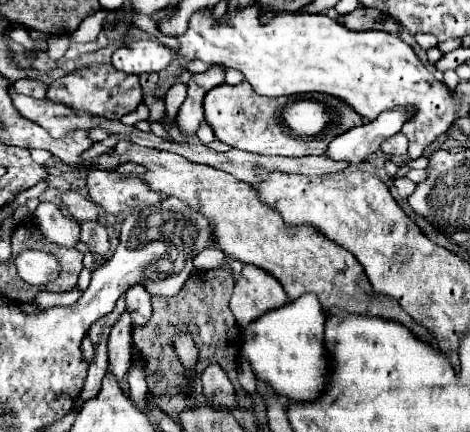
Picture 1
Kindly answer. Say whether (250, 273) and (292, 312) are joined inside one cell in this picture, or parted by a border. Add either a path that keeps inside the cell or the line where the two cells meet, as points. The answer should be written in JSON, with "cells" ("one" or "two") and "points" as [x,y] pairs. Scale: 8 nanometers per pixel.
{"cells":"two","points":[[242,328],[251,324],[251,321],[262,317],[265,313],[283,307],[288,302]]}

